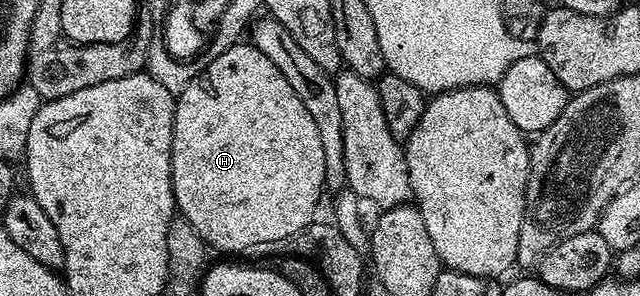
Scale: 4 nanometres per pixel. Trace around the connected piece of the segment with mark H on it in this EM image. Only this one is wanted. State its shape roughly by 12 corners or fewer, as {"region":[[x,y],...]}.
{"region":[[234,43],[177,95],[175,208],[243,253],[316,220],[325,151]]}

